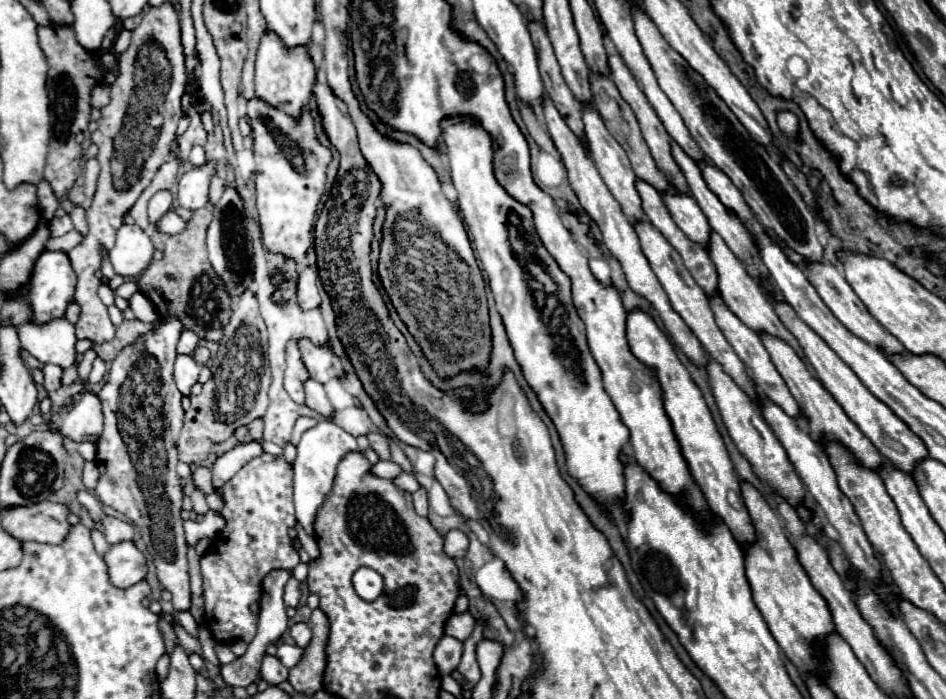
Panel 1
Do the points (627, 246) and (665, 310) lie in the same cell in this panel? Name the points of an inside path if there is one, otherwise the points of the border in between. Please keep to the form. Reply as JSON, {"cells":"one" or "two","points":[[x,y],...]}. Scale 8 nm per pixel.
{"cells":"one","points":[[644,275]]}

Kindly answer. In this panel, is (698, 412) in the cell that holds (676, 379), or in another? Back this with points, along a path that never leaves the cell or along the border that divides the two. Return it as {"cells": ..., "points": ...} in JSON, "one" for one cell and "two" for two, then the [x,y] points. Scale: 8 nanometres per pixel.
{"cells":"one","points":[[687,396]]}

